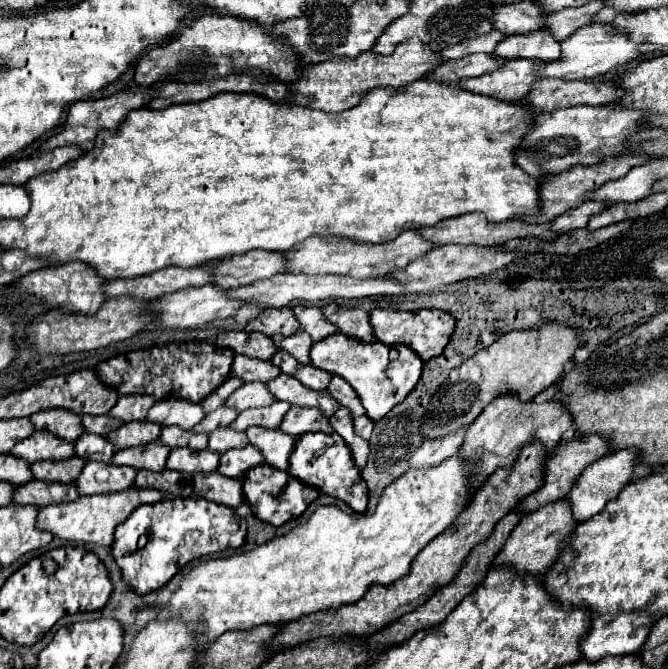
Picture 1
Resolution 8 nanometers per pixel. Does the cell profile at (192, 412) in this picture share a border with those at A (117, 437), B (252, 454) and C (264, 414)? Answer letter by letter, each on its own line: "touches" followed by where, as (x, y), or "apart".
A: touches (154, 422)
B: apart
C: apart

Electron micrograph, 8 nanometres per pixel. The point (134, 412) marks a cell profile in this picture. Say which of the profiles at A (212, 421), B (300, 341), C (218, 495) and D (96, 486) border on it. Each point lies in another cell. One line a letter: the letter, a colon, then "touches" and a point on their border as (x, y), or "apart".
A: apart
B: apart
C: apart
D: apart

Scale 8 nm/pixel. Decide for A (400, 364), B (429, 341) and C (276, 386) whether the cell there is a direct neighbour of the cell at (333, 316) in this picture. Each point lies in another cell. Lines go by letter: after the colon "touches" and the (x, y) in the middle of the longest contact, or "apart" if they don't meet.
A: touches (355, 338)
B: touches (372, 327)
C: apart

